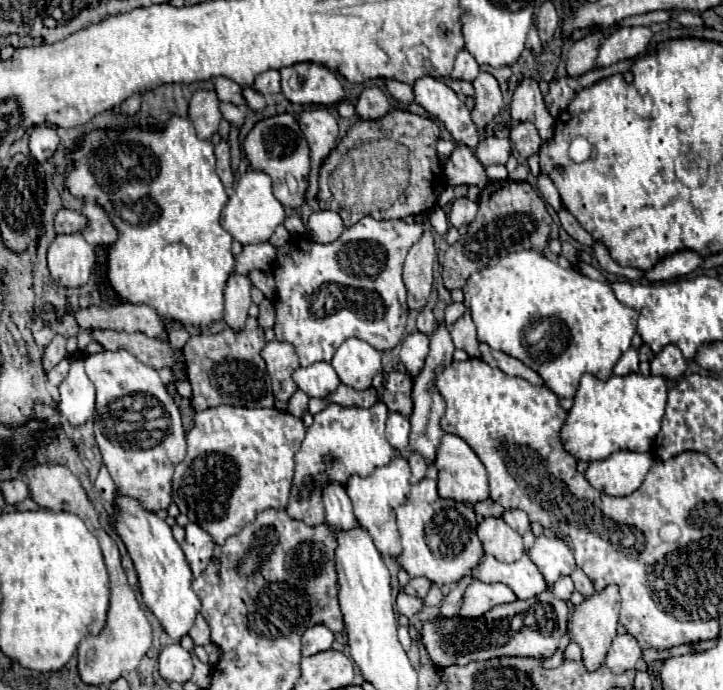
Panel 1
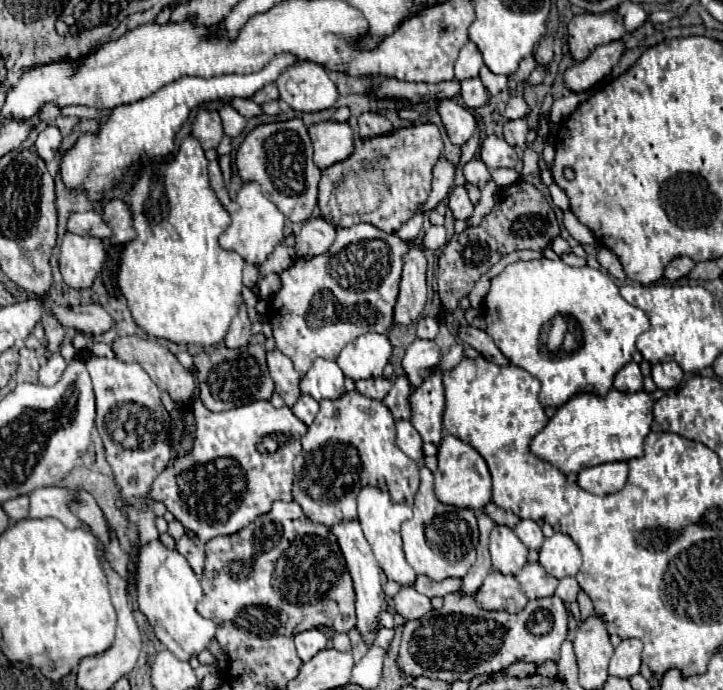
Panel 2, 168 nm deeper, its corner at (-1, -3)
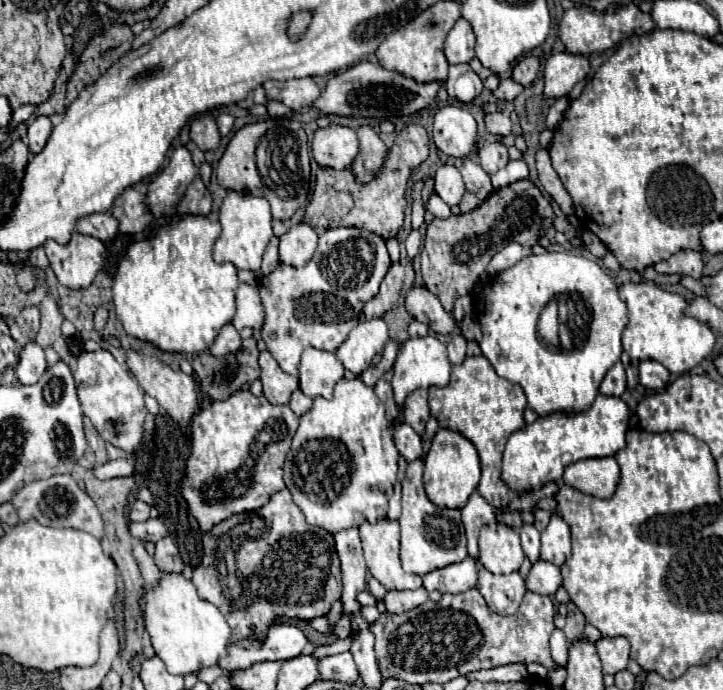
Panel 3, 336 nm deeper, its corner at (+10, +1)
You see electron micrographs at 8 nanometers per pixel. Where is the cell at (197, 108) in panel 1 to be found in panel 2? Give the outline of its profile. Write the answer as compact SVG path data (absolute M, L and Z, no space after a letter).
M199 110L193 122L193 136L201 142L205 150L217 148L221 138L223 138L223 126L221 118L215 110Z

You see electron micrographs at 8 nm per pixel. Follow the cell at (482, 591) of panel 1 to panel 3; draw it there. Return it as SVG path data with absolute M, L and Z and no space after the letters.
M478 566L478 592L484 596L488 608L496 614L512 614L520 606L520 600L526 594L524 580L518 572L512 574L492 574L484 566Z

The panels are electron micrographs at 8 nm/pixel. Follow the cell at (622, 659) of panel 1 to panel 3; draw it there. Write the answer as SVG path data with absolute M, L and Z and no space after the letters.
M624 636L616 638L600 638L596 642L598 656L602 660L602 672L604 674L618 674L626 670L630 660L630 642Z

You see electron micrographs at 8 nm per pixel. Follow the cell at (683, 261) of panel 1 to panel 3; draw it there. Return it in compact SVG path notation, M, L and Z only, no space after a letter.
M688 250L676 252L668 260L654 264L654 270L660 274L686 274L696 280L702 278L702 268L704 262L700 258L700 252L688 252Z

